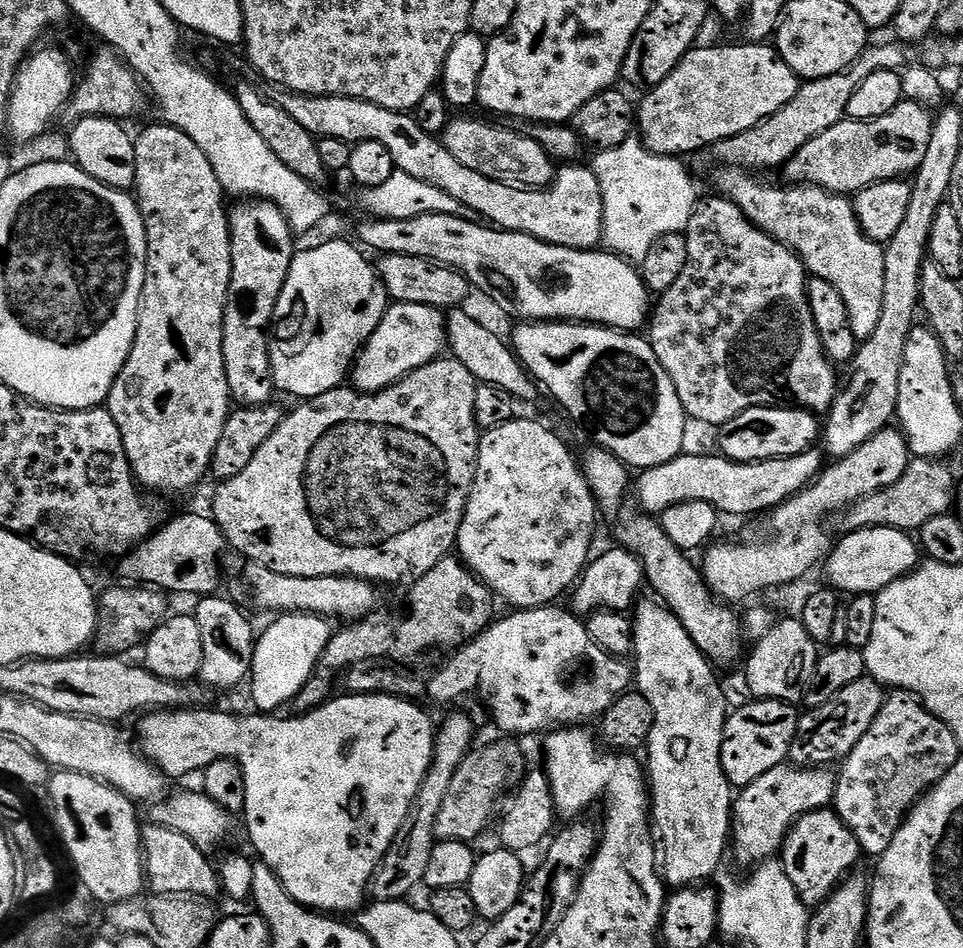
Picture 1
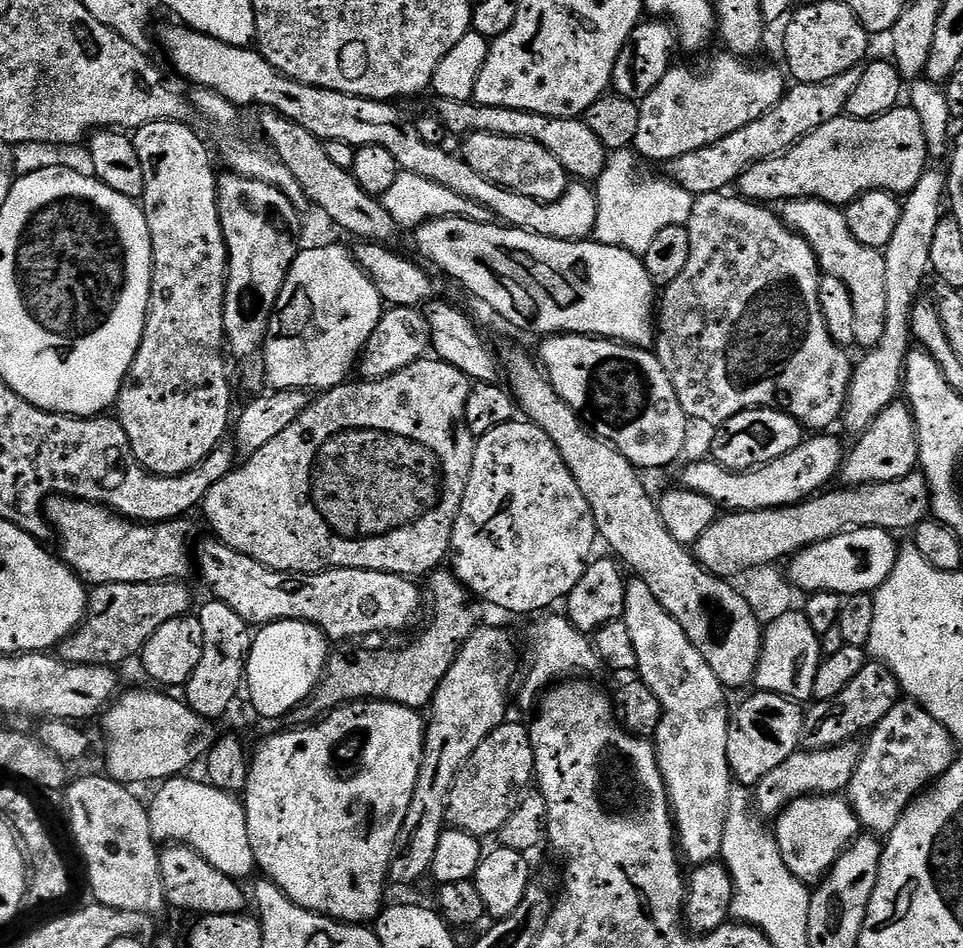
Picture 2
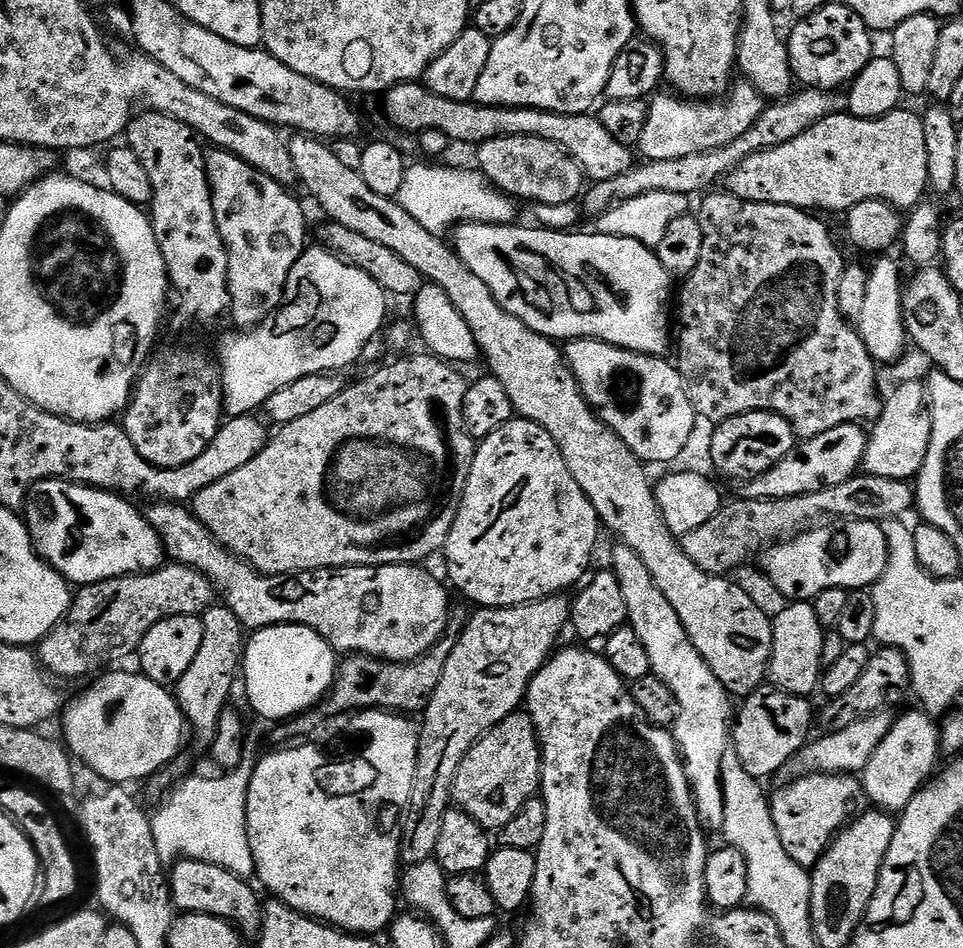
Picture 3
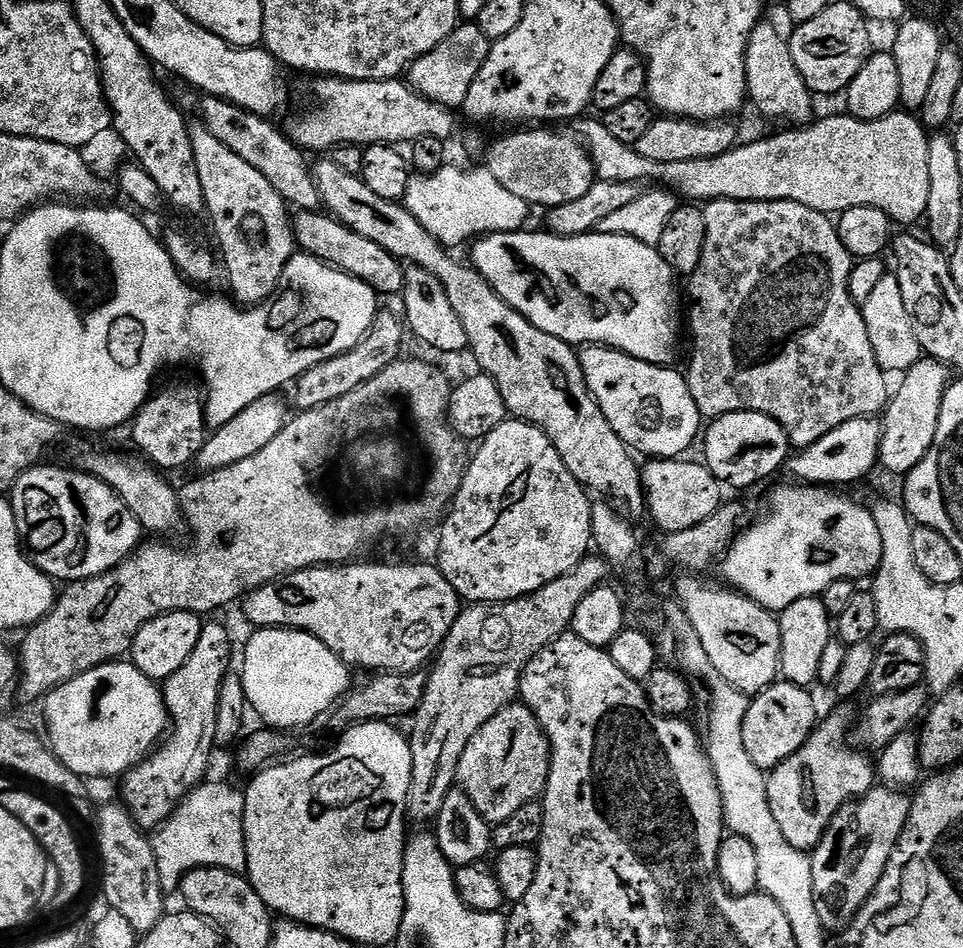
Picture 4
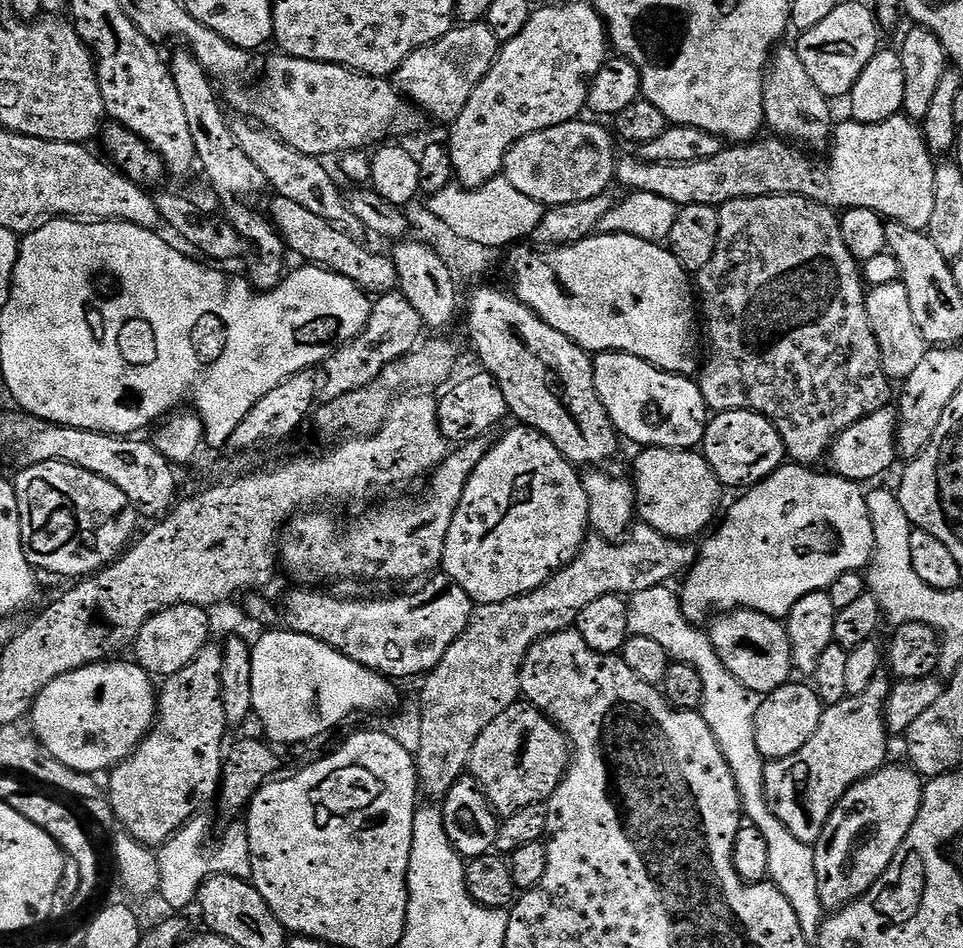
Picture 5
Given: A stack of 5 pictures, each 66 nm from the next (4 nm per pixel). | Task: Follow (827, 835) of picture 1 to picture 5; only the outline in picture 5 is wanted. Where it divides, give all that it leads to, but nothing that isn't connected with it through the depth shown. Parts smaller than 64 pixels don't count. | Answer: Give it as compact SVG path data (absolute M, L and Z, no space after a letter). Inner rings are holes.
M881 674L862 694L847 695L842 702L827 705L818 730L814 730L814 738L810 738L802 750L765 763L764 793L768 805L794 838L815 845L846 790L884 767L889 759L890 733L884 725L884 699L889 687L889 677Z

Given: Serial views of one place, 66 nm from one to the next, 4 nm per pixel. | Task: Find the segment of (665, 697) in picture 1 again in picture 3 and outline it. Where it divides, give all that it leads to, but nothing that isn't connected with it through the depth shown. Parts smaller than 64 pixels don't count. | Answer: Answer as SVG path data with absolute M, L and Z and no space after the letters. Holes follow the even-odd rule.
M617 543L612 552L611 571L622 586L622 598L626 598L628 624L638 634L642 646L646 646L646 658L650 658L651 675L657 676L674 694L676 699L676 721L670 726L676 747L680 749L680 759L684 762L684 773L692 787L692 797L696 799L696 812L705 829L716 830L724 827L724 791L720 775L722 758L730 744L730 721L734 716L734 704L730 693L714 678L714 670L706 666L702 654L690 642L674 606L666 602L666 594L658 590L650 570L634 550Z

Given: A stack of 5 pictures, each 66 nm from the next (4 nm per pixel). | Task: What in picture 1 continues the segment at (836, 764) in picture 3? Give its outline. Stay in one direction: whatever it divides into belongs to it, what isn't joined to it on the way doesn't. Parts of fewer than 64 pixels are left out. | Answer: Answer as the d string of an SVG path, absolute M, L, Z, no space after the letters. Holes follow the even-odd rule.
M791 762L766 770L762 778L754 778L750 786L739 789L732 806L731 843L736 860L747 866L759 866L783 849L784 840L793 824L808 812L828 808L836 798L837 773L828 766L801 768Z

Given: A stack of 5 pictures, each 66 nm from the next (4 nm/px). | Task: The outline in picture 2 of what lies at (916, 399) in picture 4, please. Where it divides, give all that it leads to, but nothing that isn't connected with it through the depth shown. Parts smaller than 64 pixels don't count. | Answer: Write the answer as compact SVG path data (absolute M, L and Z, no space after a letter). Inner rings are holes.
M893 402L878 414L878 418L864 432L859 433L856 445L851 445L839 479L845 485L894 482L917 471L920 463L920 438L916 432L916 419L911 407L904 402Z

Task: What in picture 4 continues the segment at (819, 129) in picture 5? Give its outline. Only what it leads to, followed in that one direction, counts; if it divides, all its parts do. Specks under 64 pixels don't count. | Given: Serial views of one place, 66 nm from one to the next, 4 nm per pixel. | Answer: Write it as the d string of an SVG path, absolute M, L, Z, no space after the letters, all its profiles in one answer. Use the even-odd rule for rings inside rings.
M761 22L752 32L746 54L746 76L748 78L748 95L751 103L756 103L756 108L764 116L808 116L812 112L814 94L806 86L802 74L798 74L798 66L794 66L794 54L790 54L788 40L772 24Z

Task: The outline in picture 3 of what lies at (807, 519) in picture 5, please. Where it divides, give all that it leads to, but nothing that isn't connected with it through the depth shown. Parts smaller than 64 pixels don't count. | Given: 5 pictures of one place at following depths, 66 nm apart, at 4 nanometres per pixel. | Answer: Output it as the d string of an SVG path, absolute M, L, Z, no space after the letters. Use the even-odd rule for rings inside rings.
M874 520L847 521L833 534L828 526L817 526L777 542L763 553L768 580L788 602L811 602L822 590L847 588L868 590L878 583L886 570L888 539Z

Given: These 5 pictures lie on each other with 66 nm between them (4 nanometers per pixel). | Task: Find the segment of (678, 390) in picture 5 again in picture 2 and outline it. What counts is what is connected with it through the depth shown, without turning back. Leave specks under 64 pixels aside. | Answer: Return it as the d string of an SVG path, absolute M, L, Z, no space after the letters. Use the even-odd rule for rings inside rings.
M552 334L541 340L544 341L540 344L538 360L548 373L549 383L587 421L597 436L611 442L629 462L641 470L664 468L683 454L690 421L682 410L682 402L678 402L678 394L655 351L618 340L602 340L599 336Z

